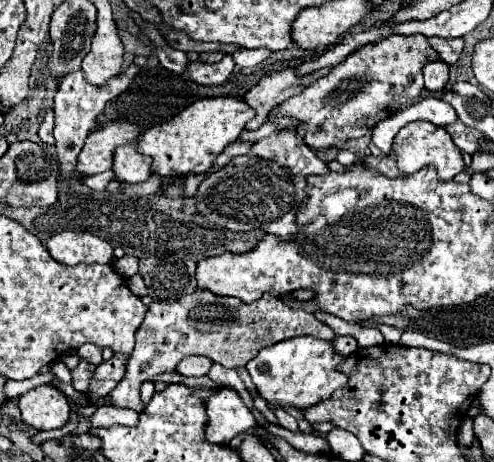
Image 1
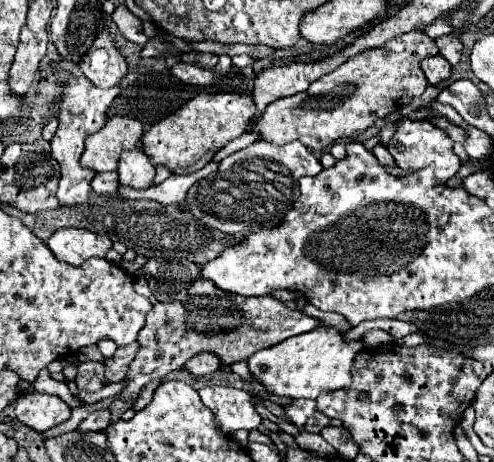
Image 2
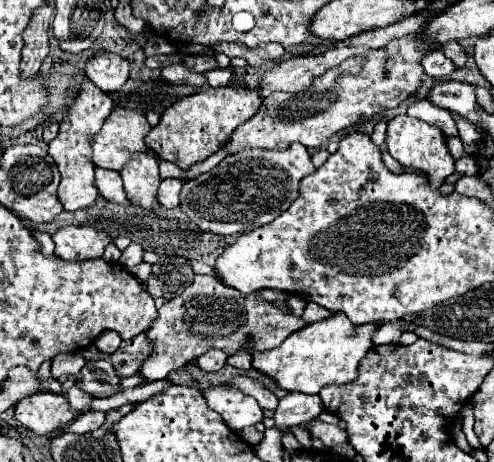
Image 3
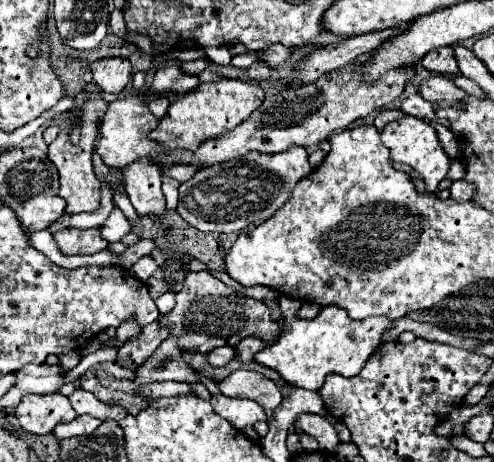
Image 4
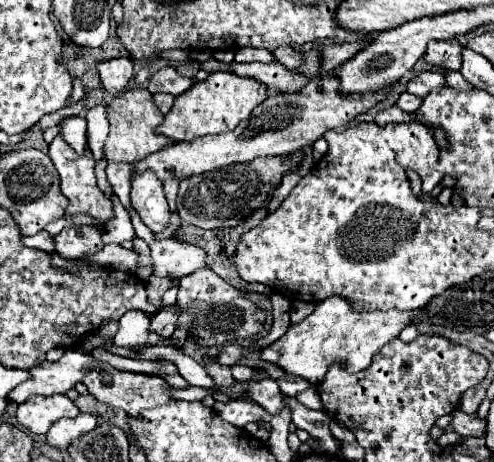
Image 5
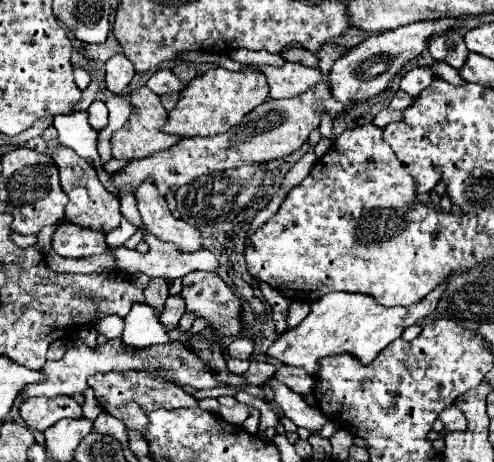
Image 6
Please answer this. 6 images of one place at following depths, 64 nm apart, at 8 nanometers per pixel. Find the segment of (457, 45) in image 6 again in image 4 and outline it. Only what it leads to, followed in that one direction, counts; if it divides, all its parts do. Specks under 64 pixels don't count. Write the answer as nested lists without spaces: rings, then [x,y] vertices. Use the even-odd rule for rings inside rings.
[[[444,46],[444,48],[436,48],[428,52],[420,64],[428,72],[436,72],[436,74],[456,74],[458,72],[458,64],[452,56],[452,46]]]

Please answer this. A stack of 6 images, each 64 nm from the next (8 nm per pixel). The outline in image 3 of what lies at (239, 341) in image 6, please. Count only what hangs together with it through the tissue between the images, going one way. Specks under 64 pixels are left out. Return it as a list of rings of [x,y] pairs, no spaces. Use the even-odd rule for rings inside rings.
[[[216,348],[204,352],[202,356],[196,358],[196,366],[198,366],[202,372],[216,372],[216,370],[220,370],[224,364],[226,364],[226,356],[224,356],[224,352],[220,352],[220,350],[216,350]]]

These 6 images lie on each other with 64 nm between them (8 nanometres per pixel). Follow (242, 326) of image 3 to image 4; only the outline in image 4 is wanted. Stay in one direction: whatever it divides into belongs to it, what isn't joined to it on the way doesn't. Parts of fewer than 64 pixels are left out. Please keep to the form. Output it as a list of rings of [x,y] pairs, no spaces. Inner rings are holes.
[[[190,272],[186,276],[184,288],[176,294],[176,306],[160,316],[160,326],[168,328],[170,336],[178,340],[180,350],[200,354],[218,346],[234,348],[246,336],[256,336],[266,346],[272,346],[284,334],[284,326],[272,320],[272,312],[264,302],[242,296],[236,288],[222,284],[210,272]]]

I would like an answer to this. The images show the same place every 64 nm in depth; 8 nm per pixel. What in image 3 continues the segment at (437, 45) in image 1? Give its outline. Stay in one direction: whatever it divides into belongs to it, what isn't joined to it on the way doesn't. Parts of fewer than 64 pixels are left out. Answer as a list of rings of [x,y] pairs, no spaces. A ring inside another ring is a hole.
[[[456,40],[444,42],[444,44],[442,44],[442,52],[454,62],[456,68],[462,68],[462,66],[464,66],[464,62],[466,62],[466,54],[464,54],[464,48],[462,48]]]

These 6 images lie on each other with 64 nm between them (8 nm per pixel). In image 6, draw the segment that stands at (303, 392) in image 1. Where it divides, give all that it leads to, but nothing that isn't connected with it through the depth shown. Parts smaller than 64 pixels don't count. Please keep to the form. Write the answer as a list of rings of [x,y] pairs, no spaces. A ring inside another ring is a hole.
[[[436,288],[436,292],[430,292],[420,304],[408,308],[384,308],[376,304],[376,300],[370,300],[370,296],[356,296],[348,292],[322,296],[320,300],[312,302],[312,312],[296,328],[290,328],[278,336],[278,340],[266,350],[266,356],[272,356],[286,366],[304,368],[310,376],[318,374],[318,360],[334,354],[352,354],[362,366],[366,366],[384,346],[400,338],[404,328],[432,314],[442,292],[444,288]]]

